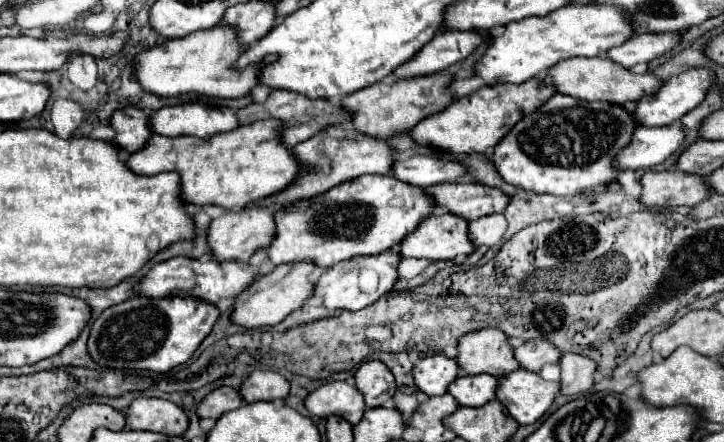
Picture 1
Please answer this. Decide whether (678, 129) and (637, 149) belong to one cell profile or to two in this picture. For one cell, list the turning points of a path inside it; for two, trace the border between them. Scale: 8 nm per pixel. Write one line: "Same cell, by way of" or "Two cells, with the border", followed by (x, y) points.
Same cell, by way of (642, 154)

